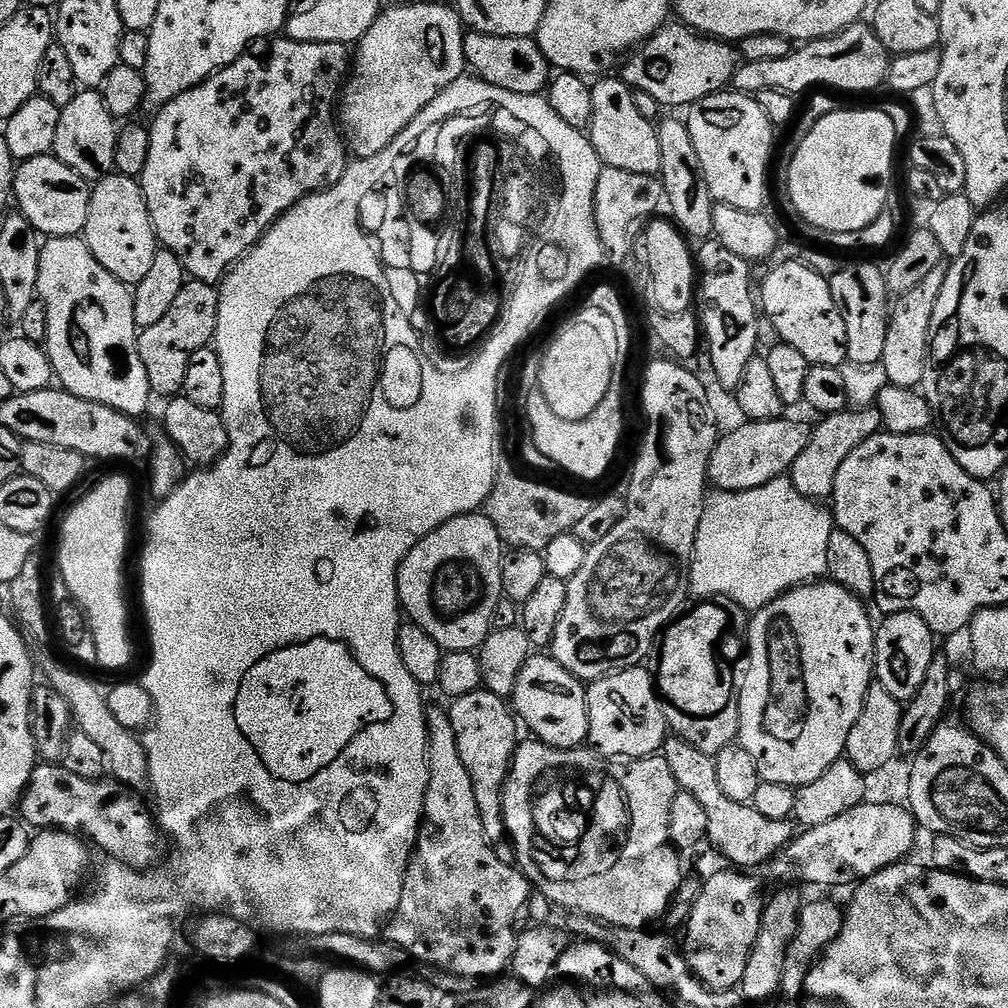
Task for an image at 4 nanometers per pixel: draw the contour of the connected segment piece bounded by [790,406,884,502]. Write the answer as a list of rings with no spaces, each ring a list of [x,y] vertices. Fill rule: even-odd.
[[[853,408],[830,414],[817,419],[810,434],[810,442],[806,442],[806,450],[798,454],[798,462],[794,462],[790,479],[794,490],[806,498],[817,502],[829,499],[834,490],[834,478],[838,478],[838,469],[842,462],[853,459],[863,449],[864,444],[872,436],[879,436],[884,428],[884,419],[879,408]]]

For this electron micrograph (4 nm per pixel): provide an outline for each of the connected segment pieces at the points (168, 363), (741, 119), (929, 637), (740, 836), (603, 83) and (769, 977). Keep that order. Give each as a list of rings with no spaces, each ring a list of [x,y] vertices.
[[[189,279],[182,290],[178,290],[178,298],[174,298],[170,311],[155,326],[143,329],[137,335],[138,354],[142,358],[142,366],[146,366],[146,378],[157,397],[171,398],[183,393],[190,358],[215,341],[219,301],[217,285]]]
[[[735,90],[715,92],[691,105],[686,123],[701,162],[702,174],[716,204],[760,212],[770,192],[770,161],[774,155],[774,129],[762,114],[755,95]]]
[[[894,612],[883,617],[884,621],[879,621],[876,628],[876,667],[874,669],[875,679],[882,685],[886,686],[886,690],[890,690],[890,694],[894,694],[894,698],[901,702],[907,702],[914,698],[914,694],[918,694],[918,690],[922,690],[922,682],[926,682],[926,670],[930,670],[930,662],[938,654],[937,637],[930,630],[928,623],[923,620],[916,612]]]
[[[675,734],[669,735],[664,742],[662,755],[666,766],[670,766],[671,773],[676,779],[676,787],[686,794],[694,794],[702,810],[706,810],[706,824],[708,826],[709,845],[713,844],[726,859],[729,865],[735,866],[740,870],[756,870],[761,866],[767,865],[775,856],[779,856],[794,839],[794,824],[792,820],[775,820],[774,818],[765,818],[762,814],[758,814],[758,810],[754,810],[751,804],[739,804],[733,802],[731,798],[726,798],[726,794],[722,794],[722,786],[718,786],[718,770],[716,769],[715,759],[706,754],[702,754],[702,750],[694,750],[694,746],[690,746],[690,742],[686,742],[682,737]]]
[[[600,78],[592,84],[594,114],[586,129],[600,163],[604,168],[655,176],[662,166],[657,125],[642,118],[638,106],[634,106],[633,89],[629,88],[623,79],[608,79]]]
[[[784,886],[781,892],[767,897],[764,913],[758,926],[758,942],[754,950],[750,950],[750,958],[746,962],[746,974],[742,974],[742,982],[739,986],[739,993],[745,1001],[760,1004],[768,1000],[772,995],[780,992],[782,982],[782,970],[786,966],[786,954],[790,950],[790,942],[794,942],[794,934],[798,930],[800,921],[800,909],[802,899],[795,892],[795,887]]]

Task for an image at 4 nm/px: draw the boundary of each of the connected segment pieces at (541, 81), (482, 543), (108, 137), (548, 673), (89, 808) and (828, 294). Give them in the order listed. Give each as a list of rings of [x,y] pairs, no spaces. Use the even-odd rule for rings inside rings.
[[[469,31],[464,37],[464,62],[470,69],[471,75],[477,76],[482,82],[488,82],[490,86],[498,86],[498,90],[510,90],[510,94],[541,95],[554,75],[548,59],[531,36],[510,38],[509,36],[487,36],[481,32]]]
[[[467,512],[438,526],[438,530],[426,534],[426,538],[422,538],[422,542],[418,542],[418,546],[414,546],[414,550],[410,550],[410,554],[406,554],[400,563],[396,589],[403,615],[426,630],[426,634],[430,634],[430,638],[434,638],[436,645],[444,652],[476,652],[493,632],[495,606],[505,597],[502,586],[505,555],[506,545],[487,514]]]
[[[80,90],[70,106],[60,109],[58,135],[54,138],[52,152],[82,179],[89,182],[105,180],[113,175],[116,166],[114,146],[117,131],[117,121],[112,119],[110,110],[106,110],[106,102],[100,97],[99,91]]]
[[[533,654],[522,666],[510,697],[519,723],[551,748],[578,748],[588,739],[588,694],[585,685],[548,654]]]
[[[40,762],[37,763],[36,768],[32,772],[32,776],[28,779],[28,784],[24,788],[24,795],[20,797],[20,803],[18,805],[18,816],[21,821],[29,829],[32,830],[55,830],[58,832],[71,832],[73,834],[83,834],[93,845],[97,844],[98,847],[101,848],[104,852],[109,852],[110,855],[113,856],[116,860],[121,860],[123,867],[128,870],[144,870],[149,866],[155,865],[157,863],[156,860],[156,851],[159,850],[160,844],[156,841],[156,836],[158,837],[158,826],[156,822],[153,820],[151,815],[148,816],[144,813],[144,808],[140,805],[139,795],[136,794],[124,794],[128,796],[120,796],[120,792],[122,793],[121,785],[117,784],[115,780],[111,778],[101,778],[98,780],[87,780],[86,778],[78,778],[78,774],[70,774],[70,770],[66,770],[59,763],[56,762]]]
[[[788,260],[765,278],[761,288],[759,285],[758,300],[767,323],[769,320],[773,330],[780,335],[777,337],[801,352],[809,365],[840,368],[847,361],[846,322],[842,322],[827,275],[815,272],[808,264]]]

